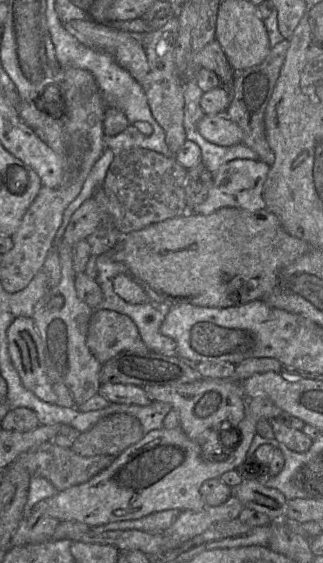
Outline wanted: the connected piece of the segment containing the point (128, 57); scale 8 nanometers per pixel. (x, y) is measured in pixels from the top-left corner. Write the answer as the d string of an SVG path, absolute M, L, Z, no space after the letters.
M173 16L160 29L146 33L119 31L106 23L80 19L63 23L63 27L83 45L110 54L141 85L151 113L164 130L166 143L174 156L186 141L183 127L183 79L178 75L174 61L179 28L177 16Z

